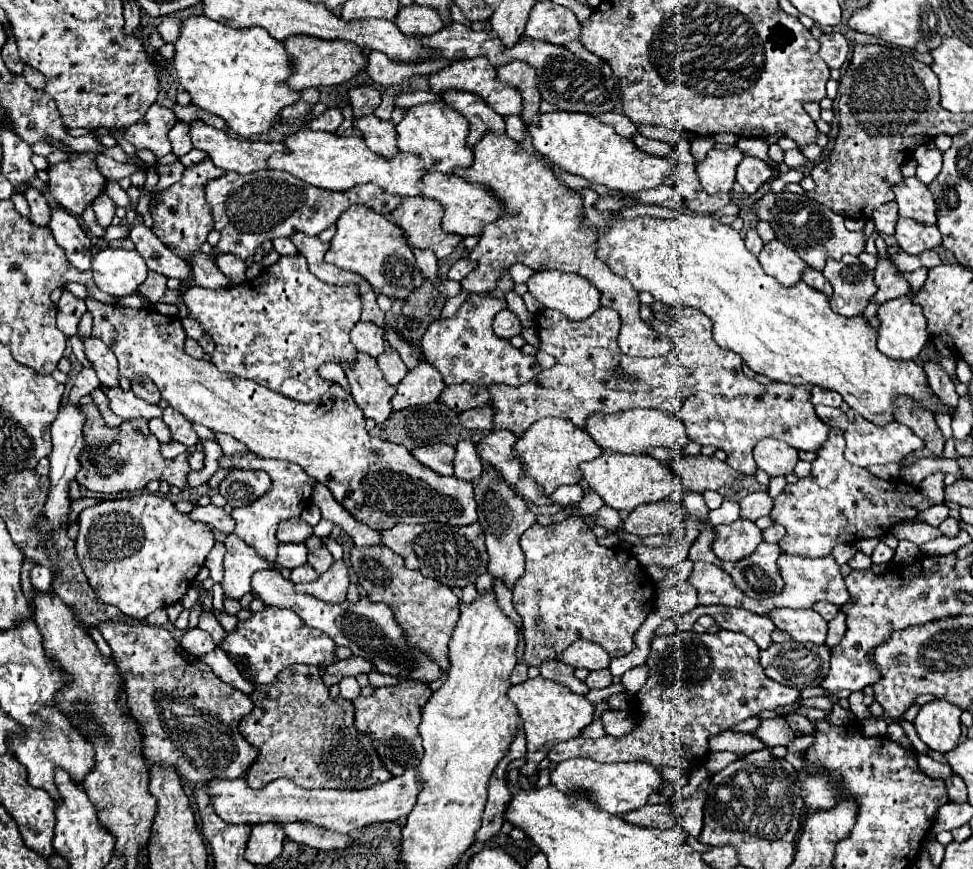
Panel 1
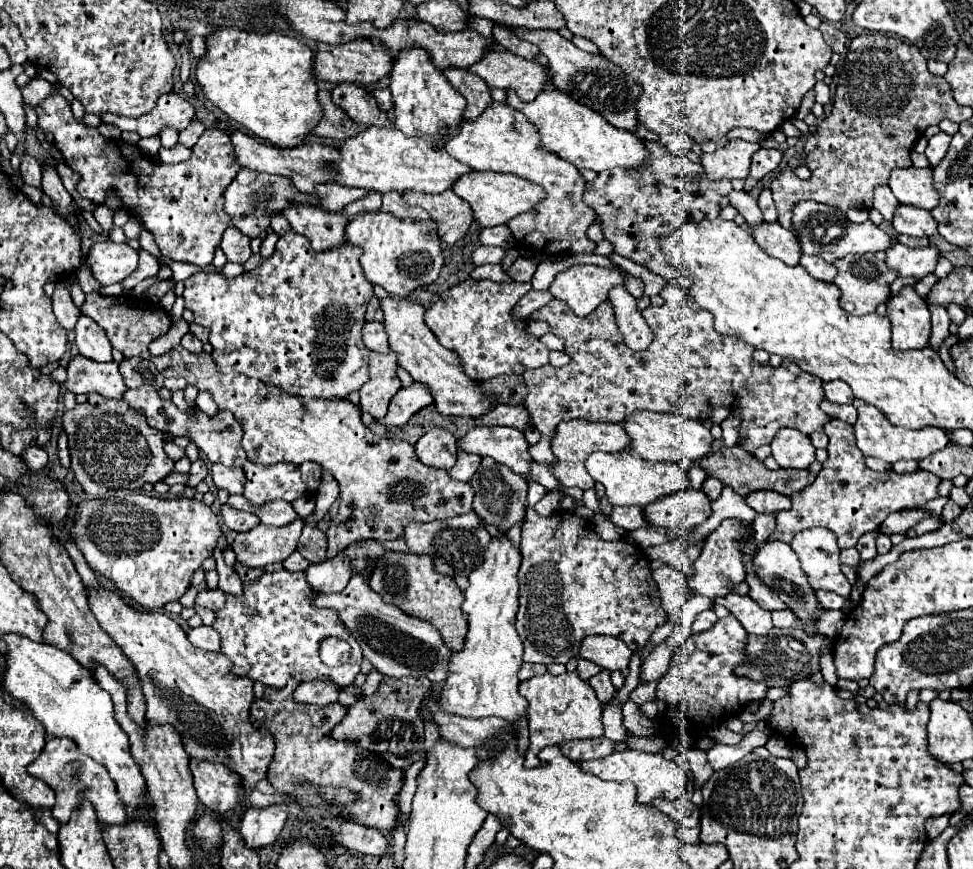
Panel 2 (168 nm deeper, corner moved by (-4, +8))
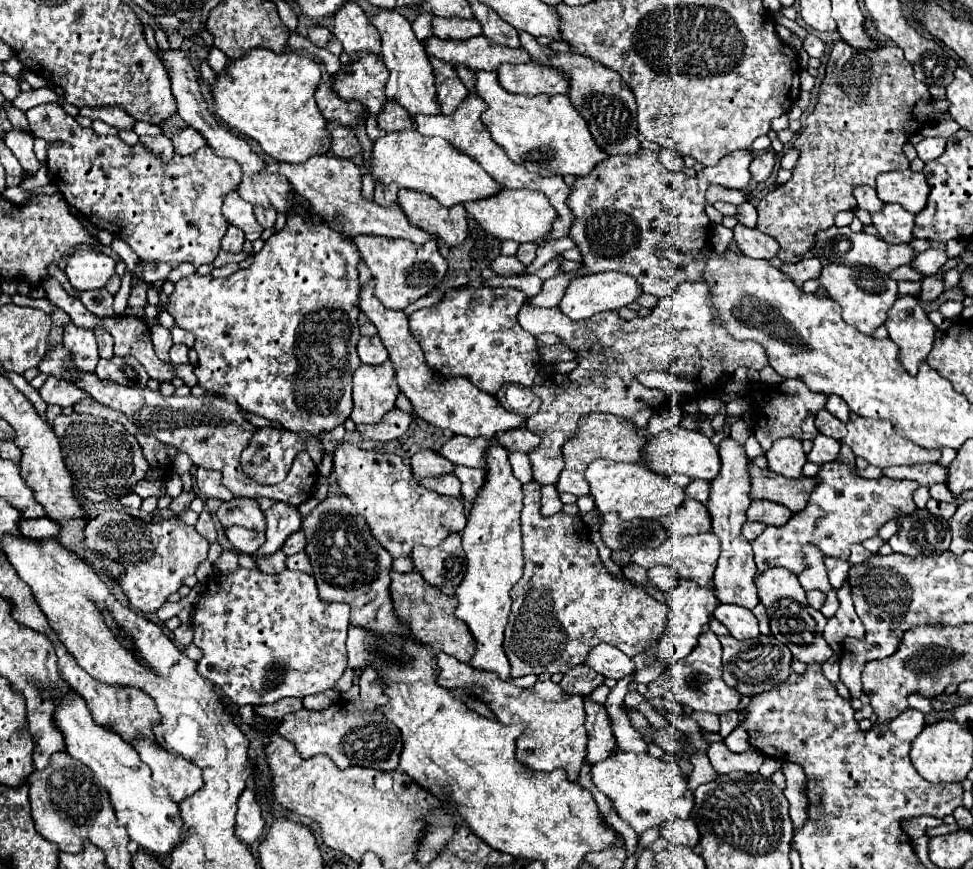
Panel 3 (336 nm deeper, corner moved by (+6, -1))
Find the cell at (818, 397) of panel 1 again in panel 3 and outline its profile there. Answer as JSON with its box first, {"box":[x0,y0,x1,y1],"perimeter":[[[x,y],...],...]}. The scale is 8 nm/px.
{"box":[827,396,849,422],"perimeter":[[[829,396],[829,400],[827,400],[827,410],[829,410],[835,418],[839,418],[839,420],[843,420],[843,422],[849,422],[849,408],[845,406],[843,398]]]}

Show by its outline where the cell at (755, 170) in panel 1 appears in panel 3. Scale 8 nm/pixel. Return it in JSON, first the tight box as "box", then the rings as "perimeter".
{"box":[751,152,775,182],"perimeter":[[[763,152],[763,154],[757,154],[755,160],[751,162],[751,174],[757,182],[763,182],[771,176],[773,172],[773,166],[775,166],[775,154],[773,152]]]}

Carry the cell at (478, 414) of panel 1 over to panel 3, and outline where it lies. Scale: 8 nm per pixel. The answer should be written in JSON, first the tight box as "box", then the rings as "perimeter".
{"box":[495,428,541,454],"perimeter":[[[527,428],[501,432],[501,434],[495,436],[495,440],[497,440],[499,444],[503,444],[509,452],[523,452],[523,454],[529,454],[529,452],[537,450],[537,446],[541,444],[541,438],[533,436]]]}

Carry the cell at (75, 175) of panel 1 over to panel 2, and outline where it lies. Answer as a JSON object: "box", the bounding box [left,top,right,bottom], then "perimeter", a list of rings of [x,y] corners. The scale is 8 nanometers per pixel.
{"box":[37,95,241,267],"perimeter":[[[51,95],[39,105],[37,109],[39,117],[39,127],[53,137],[53,145],[61,151],[67,167],[79,175],[77,183],[77,193],[85,199],[91,199],[95,203],[103,203],[105,191],[117,187],[121,199],[127,199],[127,209],[133,211],[143,225],[153,233],[155,243],[159,245],[161,253],[173,261],[183,261],[183,263],[193,263],[199,267],[207,267],[213,261],[215,247],[221,243],[223,231],[229,227],[231,219],[223,211],[223,191],[225,187],[235,179],[237,171],[241,165],[235,161],[231,139],[221,133],[207,129],[199,141],[193,145],[193,155],[191,159],[177,163],[177,165],[161,165],[155,167],[149,157],[145,157],[137,146],[123,143],[123,141],[111,141],[105,139],[97,129],[87,127],[83,121],[75,121],[69,103],[61,95]]]}

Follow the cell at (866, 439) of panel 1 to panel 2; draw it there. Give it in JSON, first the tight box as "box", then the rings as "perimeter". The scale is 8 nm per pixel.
{"box":[853,405,949,463],"perimeter":[[[861,405],[857,411],[859,411],[859,415],[857,415],[857,423],[853,425],[853,429],[855,429],[857,447],[865,457],[877,457],[877,459],[883,459],[887,463],[895,463],[899,459],[919,461],[923,457],[933,455],[935,451],[941,451],[949,443],[943,429],[935,429],[935,427],[931,427],[931,429],[907,429],[901,425],[891,425],[887,421],[887,417],[873,405]]]}

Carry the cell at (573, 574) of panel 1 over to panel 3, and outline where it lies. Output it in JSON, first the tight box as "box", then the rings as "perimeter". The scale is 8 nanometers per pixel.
{"box":[503,482,669,678],"perimeter":[[[537,482],[523,484],[525,500],[521,512],[521,528],[523,528],[523,554],[525,554],[525,572],[523,578],[513,586],[511,598],[511,616],[505,626],[505,642],[503,650],[511,664],[511,676],[519,678],[527,674],[541,672],[561,672],[565,674],[569,668],[583,664],[589,650],[597,644],[617,646],[627,656],[641,654],[653,640],[661,636],[665,630],[669,606],[665,602],[653,600],[643,588],[629,586],[621,578],[613,578],[603,562],[599,560],[595,544],[587,536],[587,526],[581,516],[567,516],[563,512],[553,516],[541,516],[541,486]]]}

